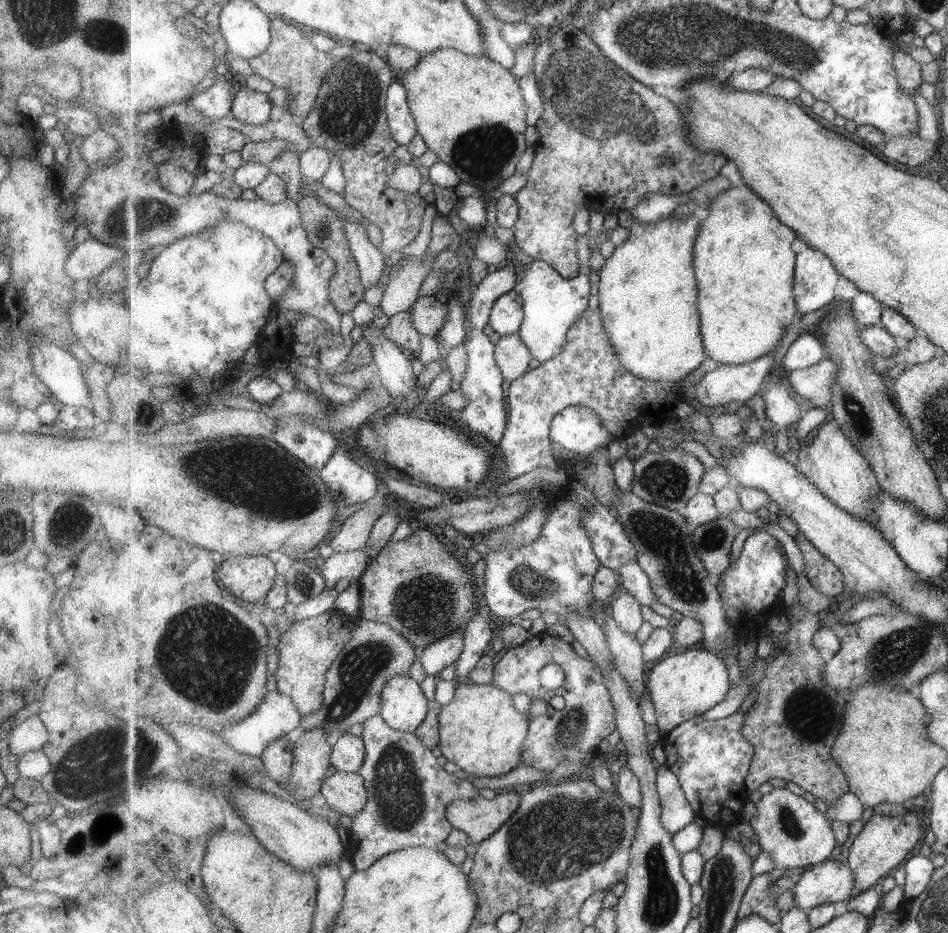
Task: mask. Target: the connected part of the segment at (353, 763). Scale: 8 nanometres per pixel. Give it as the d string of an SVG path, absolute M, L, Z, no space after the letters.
M345 733L332 747L331 762L335 771L359 773L366 757L366 744L361 736Z

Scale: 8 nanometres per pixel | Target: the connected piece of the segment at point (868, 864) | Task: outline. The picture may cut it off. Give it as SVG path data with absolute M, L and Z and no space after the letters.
M908 812L902 817L872 813L849 846L846 858L856 876L856 894L878 888L881 880L903 866L907 858L913 854L913 850L918 850L924 837L921 832L922 818L921 813L914 812Z

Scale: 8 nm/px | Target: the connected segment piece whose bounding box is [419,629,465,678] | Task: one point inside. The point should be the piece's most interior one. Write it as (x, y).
(436, 657)

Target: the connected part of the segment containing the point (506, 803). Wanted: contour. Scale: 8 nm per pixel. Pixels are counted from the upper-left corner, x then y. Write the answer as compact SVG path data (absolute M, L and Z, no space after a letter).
M498 792L492 800L481 796L459 799L447 807L451 824L478 845L493 836L517 812L521 795Z

